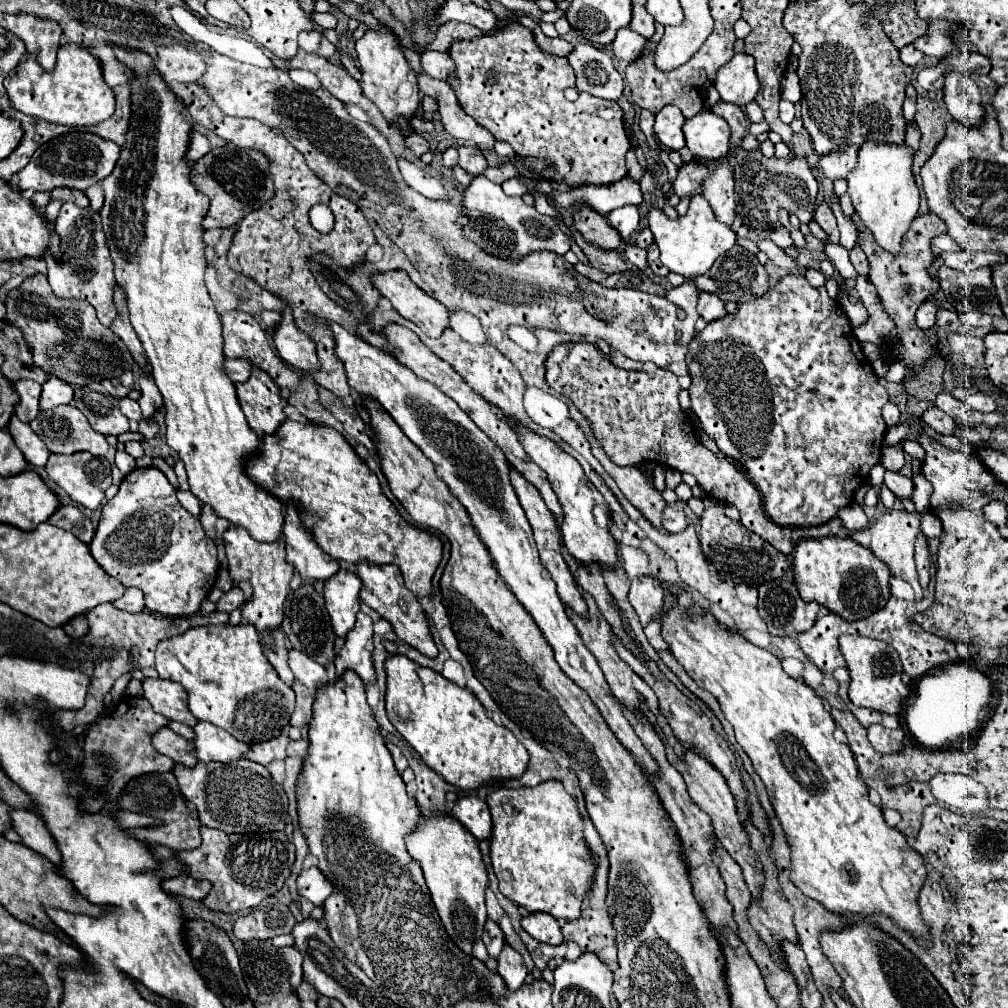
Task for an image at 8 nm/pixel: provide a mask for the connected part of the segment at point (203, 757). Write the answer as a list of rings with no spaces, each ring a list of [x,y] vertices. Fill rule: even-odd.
[[[198,721],[194,731],[196,731],[194,745],[196,745],[198,761],[230,763],[230,761],[242,759],[244,753],[250,751],[250,745],[238,741],[228,731],[216,725],[210,725],[206,721]]]

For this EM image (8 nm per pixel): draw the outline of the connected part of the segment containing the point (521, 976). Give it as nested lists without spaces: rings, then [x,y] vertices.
[[[504,943],[504,949],[496,961],[498,961],[498,973],[504,977],[508,989],[516,991],[528,975],[528,969],[524,965],[522,955],[516,949],[512,949],[508,943]]]

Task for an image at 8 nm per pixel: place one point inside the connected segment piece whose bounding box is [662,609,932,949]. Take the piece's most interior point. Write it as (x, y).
(844, 856)

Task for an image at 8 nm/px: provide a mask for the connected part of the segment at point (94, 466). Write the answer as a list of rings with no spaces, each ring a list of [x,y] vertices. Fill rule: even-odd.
[[[88,451],[50,455],[46,471],[54,483],[86,509],[96,509],[104,499],[104,491],[112,485],[110,461]]]

